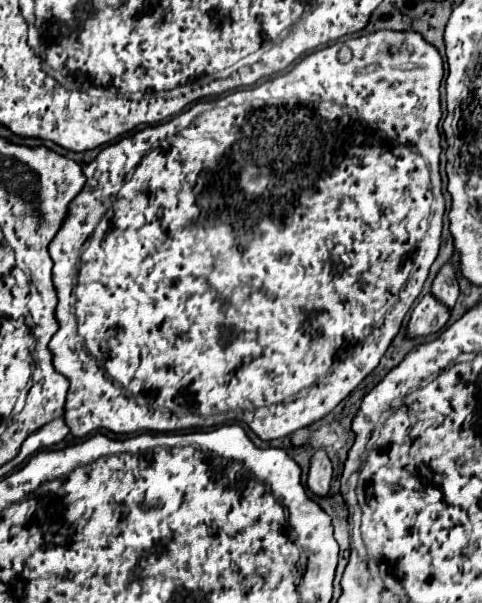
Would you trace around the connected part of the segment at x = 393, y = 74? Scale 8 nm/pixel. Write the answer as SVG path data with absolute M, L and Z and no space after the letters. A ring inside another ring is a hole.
M377 30L373 34L349 38L345 42L335 42L327 48L315 50L297 62L289 72L279 74L272 81L269 79L255 87L236 90L217 99L199 101L167 122L149 126L131 136L123 136L115 144L103 148L97 158L83 168L87 178L85 188L77 194L79 198L69 204L69 216L65 216L65 224L61 224L57 236L48 246L55 264L52 274L59 298L57 308L73 308L73 318L77 318L77 336L81 336L81 344L85 344L85 348L77 348L77 336L57 334L49 342L55 370L71 384L63 414L70 434L75 438L83 438L99 428L115 434L175 432L213 428L237 420L247 424L261 440L283 438L325 418L369 372L373 372L391 340L397 336L411 304L419 296L441 244L445 212L439 174L441 78L441 54L419 32ZM345 46L351 48L349 56L337 56ZM325 140L337 140L337 148L329 150L327 144L331 142ZM87 240L89 246L83 252L83 244ZM223 414L231 414L231 418L209 418Z

